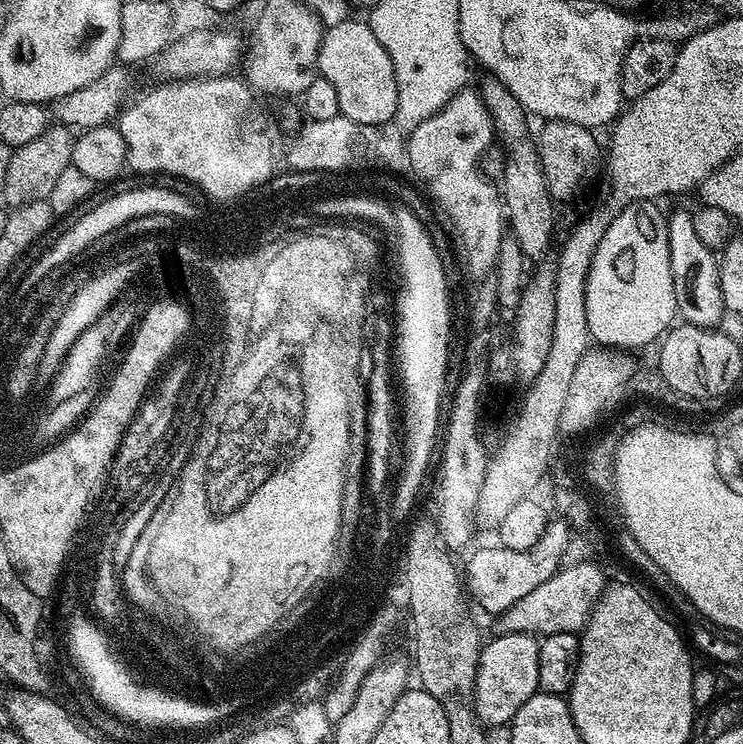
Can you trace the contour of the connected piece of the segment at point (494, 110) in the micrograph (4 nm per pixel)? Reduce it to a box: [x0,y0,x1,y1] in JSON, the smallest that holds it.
[478,78,553,258]

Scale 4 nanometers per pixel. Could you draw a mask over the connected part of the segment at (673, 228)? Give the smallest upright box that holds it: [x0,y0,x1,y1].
[666,212,726,329]

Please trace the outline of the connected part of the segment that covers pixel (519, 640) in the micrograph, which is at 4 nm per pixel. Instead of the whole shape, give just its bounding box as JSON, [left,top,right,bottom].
[476,632,538,724]

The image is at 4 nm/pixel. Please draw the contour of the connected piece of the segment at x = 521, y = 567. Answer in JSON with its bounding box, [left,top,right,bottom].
[462,522,570,614]

